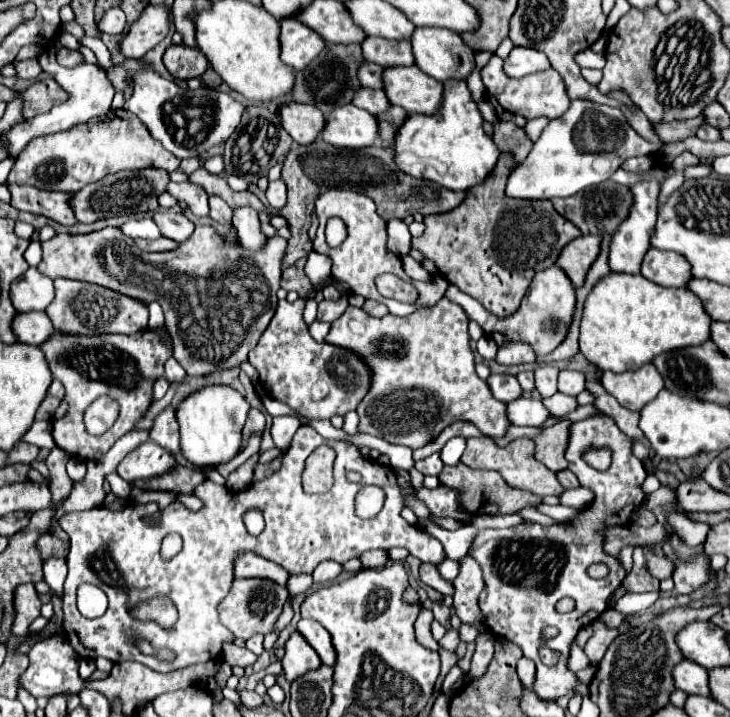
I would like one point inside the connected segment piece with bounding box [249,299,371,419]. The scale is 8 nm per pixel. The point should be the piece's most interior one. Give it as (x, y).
(318, 380)

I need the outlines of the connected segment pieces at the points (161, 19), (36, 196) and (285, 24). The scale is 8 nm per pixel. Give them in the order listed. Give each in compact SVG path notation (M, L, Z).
M163 3L147 5L139 17L139 21L131 27L131 31L121 41L121 51L127 57L143 57L149 49L161 43L169 35L171 9Z
M9 185L11 205L19 211L29 211L53 219L65 227L77 223L75 213L71 211L71 193L41 191L29 185Z
M283 19L281 21L281 59L301 71L323 51L325 41L319 33L311 31L311 27L297 23L297 19Z

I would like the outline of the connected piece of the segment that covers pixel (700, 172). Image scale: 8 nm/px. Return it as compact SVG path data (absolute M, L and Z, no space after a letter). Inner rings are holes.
M705 166L688 167L684 171L684 177L688 179L701 179L707 177L712 172L712 168Z

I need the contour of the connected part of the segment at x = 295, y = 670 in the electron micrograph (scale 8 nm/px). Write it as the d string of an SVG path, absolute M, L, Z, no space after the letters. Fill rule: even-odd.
M295 631L289 637L289 641L285 643L285 655L281 659L281 665L283 665L285 679L291 683L291 681L299 679L299 675L305 675L307 671L319 669L321 659L315 653L315 649Z

